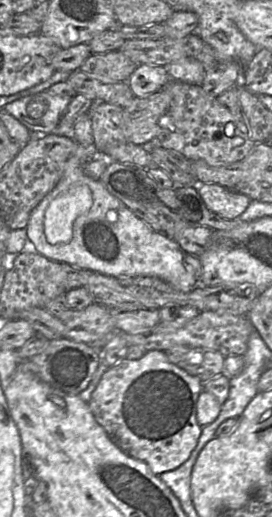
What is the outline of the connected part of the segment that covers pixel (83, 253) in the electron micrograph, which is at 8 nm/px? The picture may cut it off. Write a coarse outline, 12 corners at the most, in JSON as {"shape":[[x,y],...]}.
{"shape":[[88,112],[27,236],[50,260],[114,277],[197,280],[172,238],[84,172]]}

